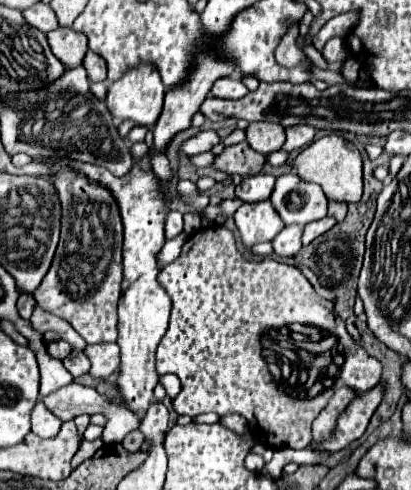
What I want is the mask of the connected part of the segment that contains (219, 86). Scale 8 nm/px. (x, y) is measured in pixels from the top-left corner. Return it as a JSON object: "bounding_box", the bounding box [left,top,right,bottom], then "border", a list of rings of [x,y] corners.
{"bounding_box":[211,77,247,99],"border":[[[233,77],[217,79],[217,83],[211,89],[211,95],[221,97],[221,99],[241,99],[245,93],[247,93],[247,87],[243,85],[243,81],[233,79]]]}

